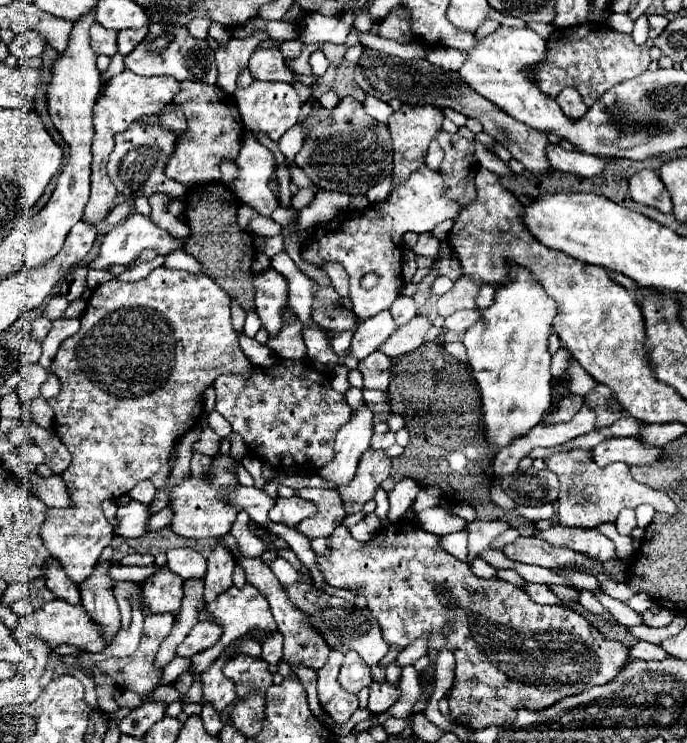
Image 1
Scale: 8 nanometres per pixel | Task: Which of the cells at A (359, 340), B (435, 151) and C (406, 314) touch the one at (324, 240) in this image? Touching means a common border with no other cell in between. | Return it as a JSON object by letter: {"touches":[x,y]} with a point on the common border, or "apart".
{"A":{"touches":[374,314]},"B":{"touches":[430,168]},"C":{"touches":[394,301]}}

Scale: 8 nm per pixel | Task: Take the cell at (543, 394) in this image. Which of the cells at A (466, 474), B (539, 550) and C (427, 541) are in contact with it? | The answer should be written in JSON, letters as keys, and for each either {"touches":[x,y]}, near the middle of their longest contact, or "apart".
{"A":{"touches":[481,406]},"B":"apart","C":"apart"}

